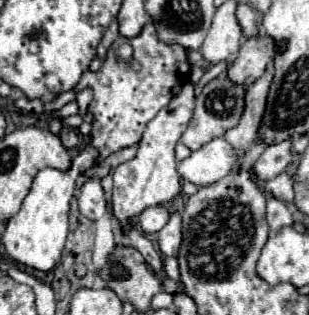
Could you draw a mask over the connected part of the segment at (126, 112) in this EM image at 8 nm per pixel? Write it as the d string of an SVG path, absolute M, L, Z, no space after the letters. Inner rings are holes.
M149 21L137 37L119 37L113 47L107 51L105 63L99 71L87 69L73 89L75 93L83 89L93 91L93 101L89 105L89 113L93 115L93 129L89 135L91 145L99 151L97 165L105 161L111 153L117 153L125 147L137 145L141 141L145 125L163 109L189 81L191 77L191 63L187 59L187 49L181 45L169 45L163 43L157 37L157 27L153 21ZM129 43L133 45L133 59L137 61L137 67L131 63L119 63L113 55L117 45Z

